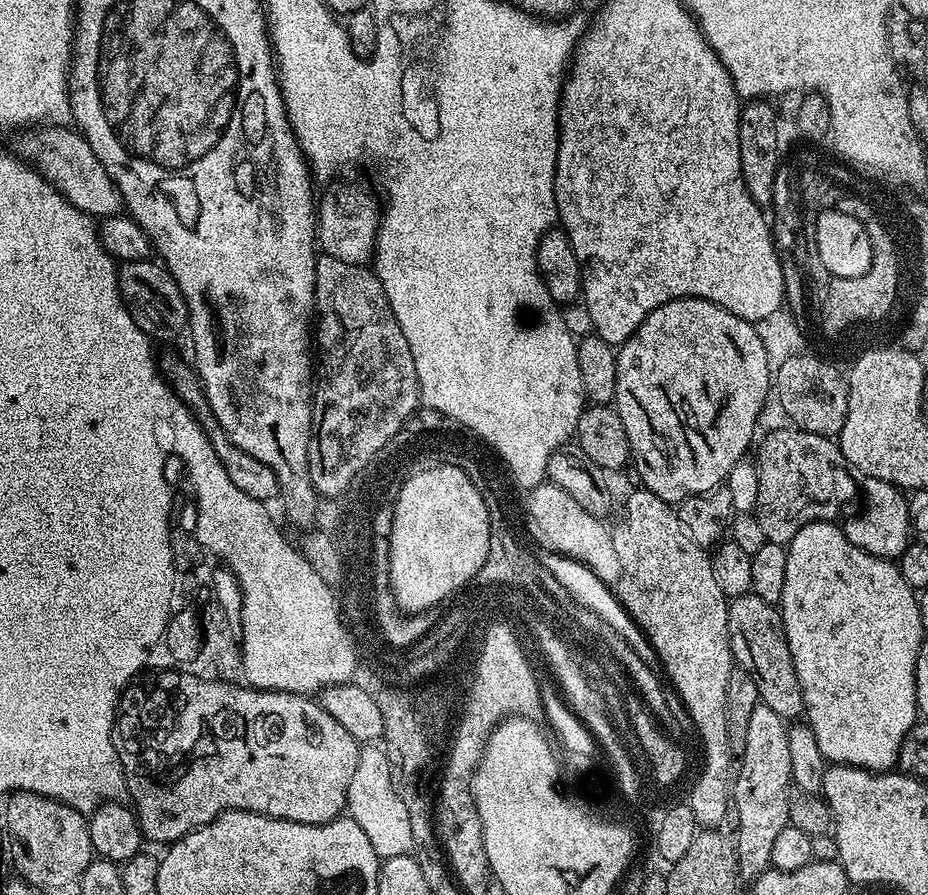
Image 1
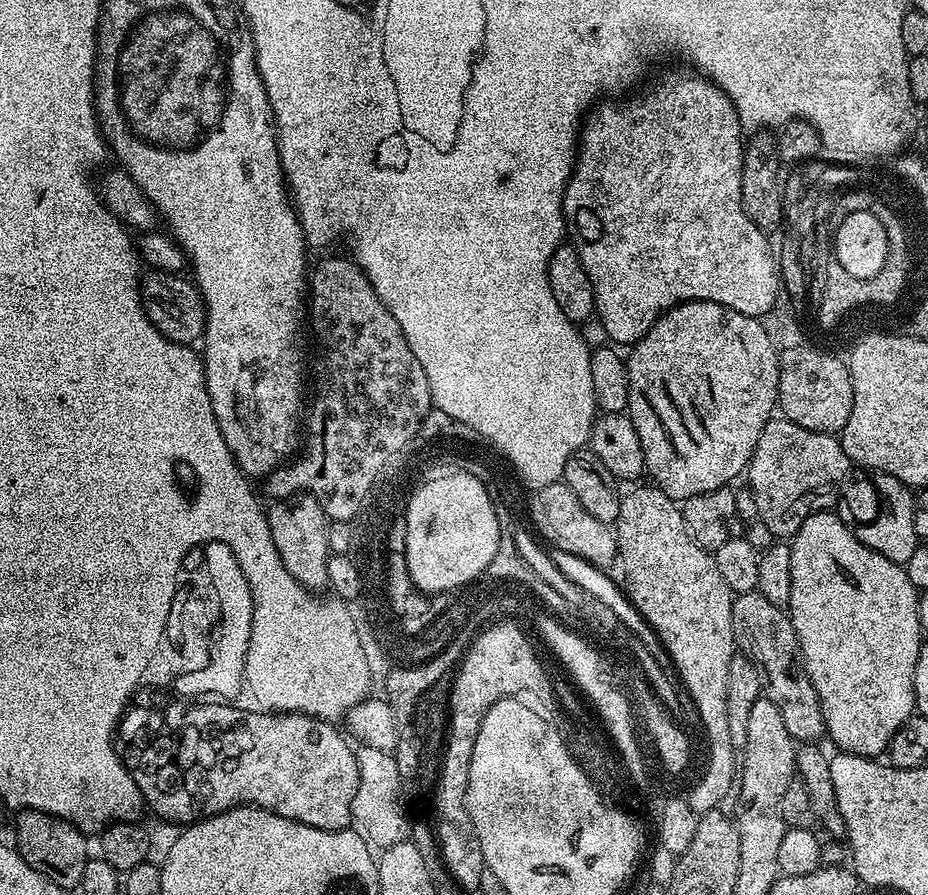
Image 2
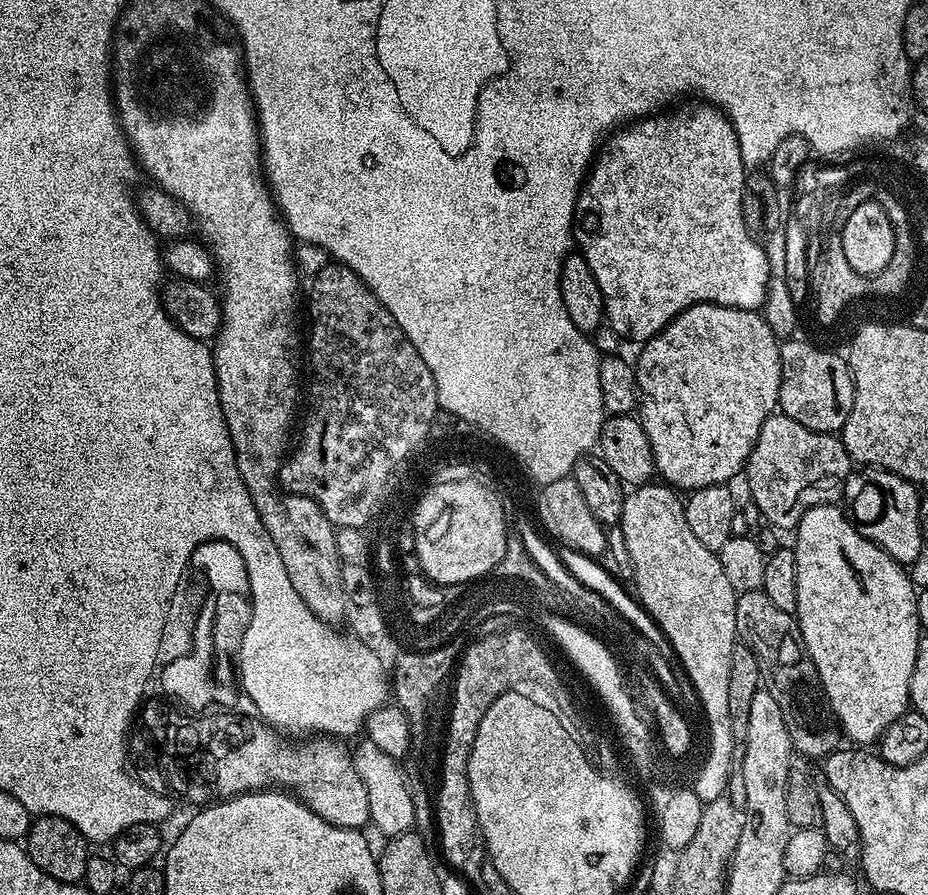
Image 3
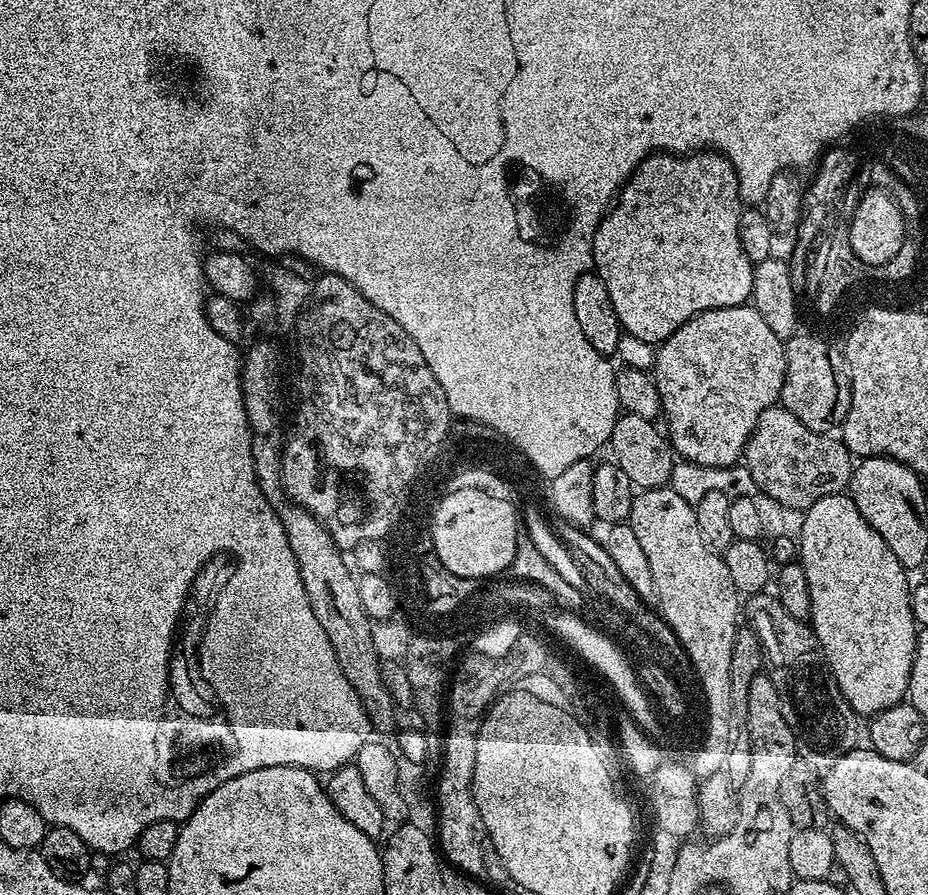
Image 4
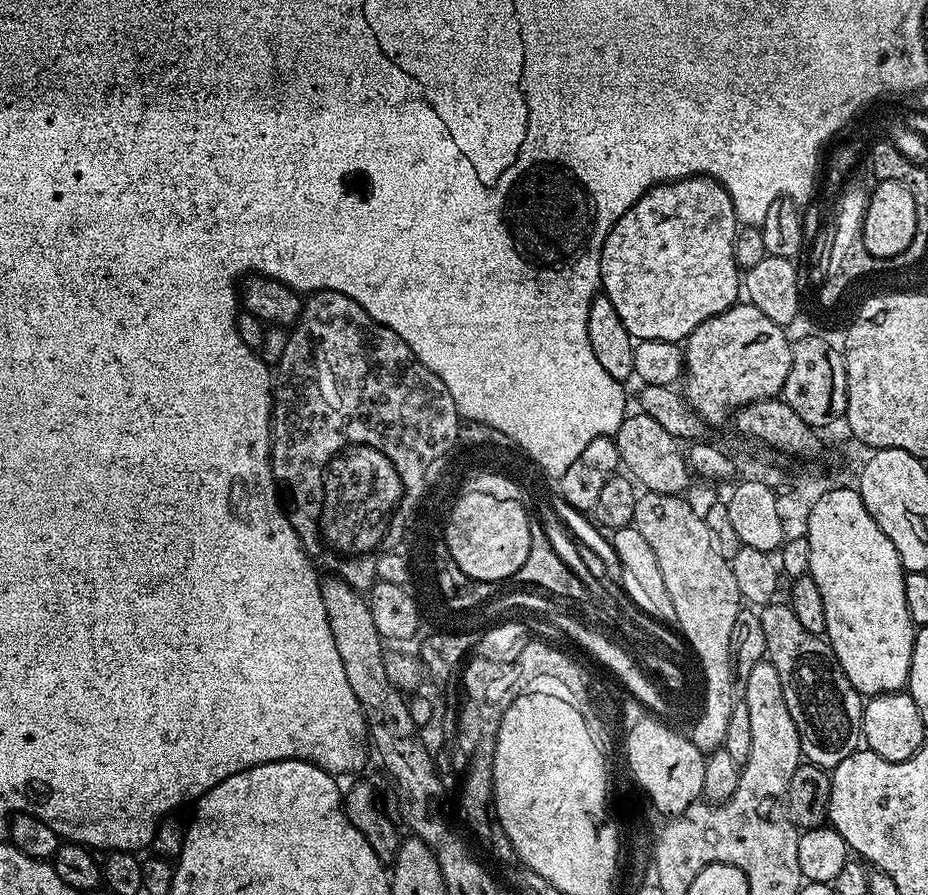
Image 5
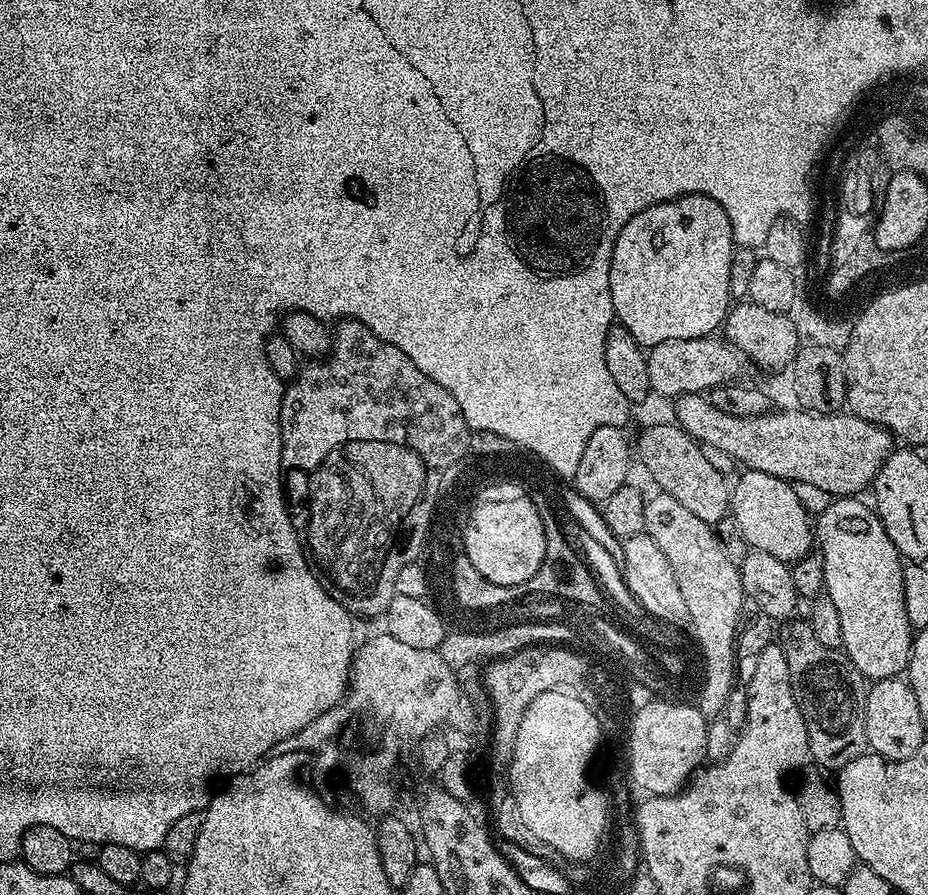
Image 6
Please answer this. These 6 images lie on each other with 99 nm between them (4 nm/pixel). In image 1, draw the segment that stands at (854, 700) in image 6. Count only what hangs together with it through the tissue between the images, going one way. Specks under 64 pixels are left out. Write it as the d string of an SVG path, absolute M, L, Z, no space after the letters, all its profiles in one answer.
M752 591L731 597L728 602L728 641L733 661L754 678L761 704L770 706L770 710L785 722L799 721L804 716L802 686L794 670L794 658L790 658L779 607L766 602L766 598L758 598Z

